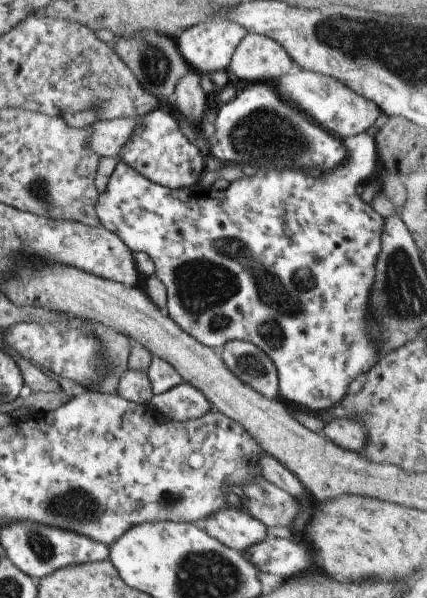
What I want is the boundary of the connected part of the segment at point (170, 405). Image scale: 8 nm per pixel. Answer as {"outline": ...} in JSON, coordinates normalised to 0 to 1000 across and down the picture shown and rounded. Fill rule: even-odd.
{"outline":[[[424,640],[386,656],[361,659],[349,677],[410,704],[457,702],[499,686],[492,669],[443,640]]]}

